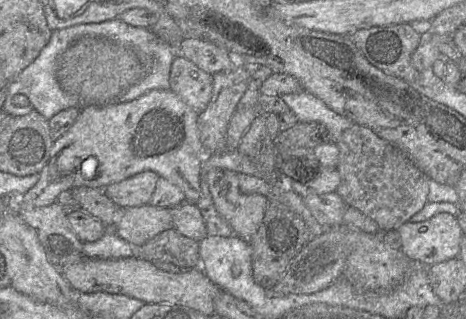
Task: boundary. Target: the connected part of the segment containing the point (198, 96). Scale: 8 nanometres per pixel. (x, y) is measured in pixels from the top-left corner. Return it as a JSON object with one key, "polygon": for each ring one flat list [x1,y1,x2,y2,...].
{"polygon":[[177,56,171,65,169,85,169,89,199,114,211,99,213,75,184,57]]}

